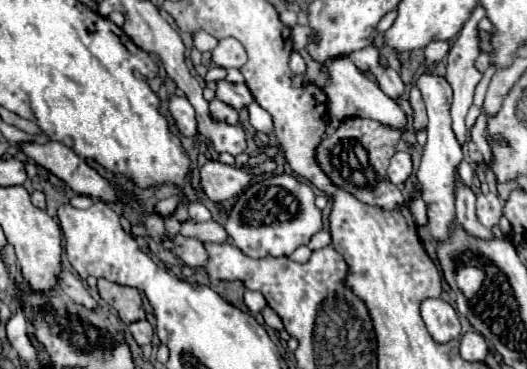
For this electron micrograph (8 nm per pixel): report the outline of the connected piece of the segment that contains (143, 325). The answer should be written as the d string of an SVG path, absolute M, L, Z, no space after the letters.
M139 320L139 322L129 324L129 330L131 330L131 334L139 346L149 344L153 338L153 326L147 320Z

